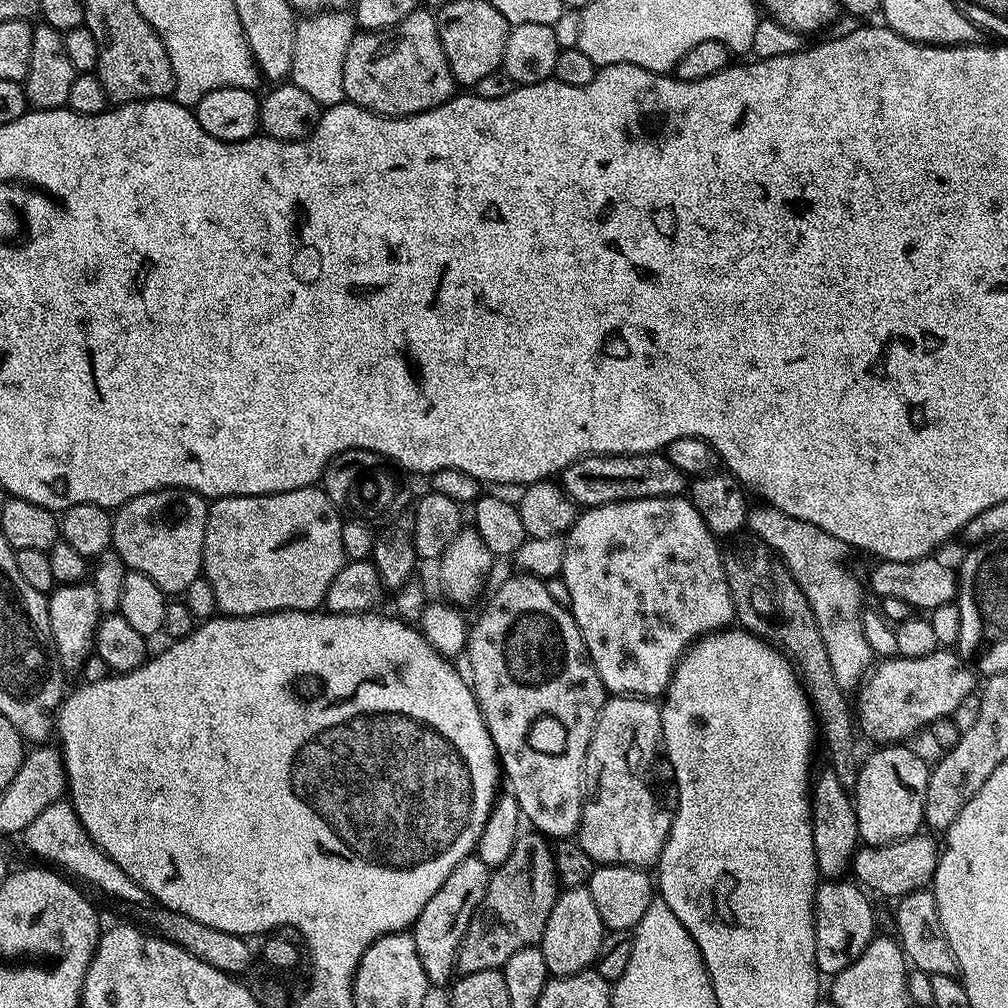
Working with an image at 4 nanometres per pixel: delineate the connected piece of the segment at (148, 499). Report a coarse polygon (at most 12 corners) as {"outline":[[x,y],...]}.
{"outline":[[183,488],[115,509],[112,548],[165,594],[201,579],[209,501]]}

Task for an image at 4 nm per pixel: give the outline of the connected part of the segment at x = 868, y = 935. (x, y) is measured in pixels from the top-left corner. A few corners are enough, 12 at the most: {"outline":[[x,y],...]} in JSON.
{"outline":[[830,880],[816,889],[818,970],[838,975],[877,935],[869,893]]}

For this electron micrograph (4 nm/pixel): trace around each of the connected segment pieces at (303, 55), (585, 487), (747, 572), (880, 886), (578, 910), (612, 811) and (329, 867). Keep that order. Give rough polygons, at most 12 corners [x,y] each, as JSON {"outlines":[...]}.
{"outlines":[[[348,10],[299,21],[291,83],[322,106],[345,103]],[[663,451],[583,456],[562,477],[585,509],[679,496],[689,477]],[[763,542],[723,549],[745,629],[776,637],[802,682],[840,783],[855,785],[852,722],[826,642]],[[908,836],[861,847],[851,871],[893,898],[927,889],[941,849]],[[587,887],[564,888],[538,945],[549,977],[596,963],[605,931]],[[605,699],[584,759],[578,843],[651,869],[658,708]],[[375,611],[205,620],[58,709],[155,903],[352,1000],[476,851],[471,683]]]}

